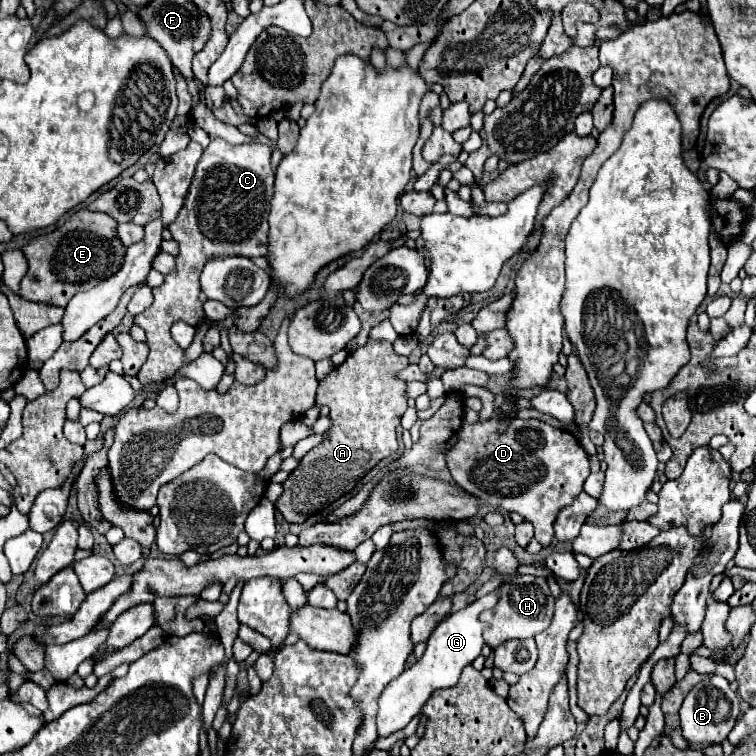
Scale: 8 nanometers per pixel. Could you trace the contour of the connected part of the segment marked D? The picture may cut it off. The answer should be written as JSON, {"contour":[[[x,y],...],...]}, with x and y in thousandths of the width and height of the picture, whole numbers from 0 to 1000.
{"contour":[[[653,553],[632,561],[611,561],[606,569],[608,582],[590,603],[593,622],[603,640],[638,667],[685,677],[701,688],[709,701],[709,714],[725,722],[741,672],[759,664],[780,627],[778,601],[757,571],[733,566],[717,556],[677,553],[667,571],[661,571],[659,563]]]}

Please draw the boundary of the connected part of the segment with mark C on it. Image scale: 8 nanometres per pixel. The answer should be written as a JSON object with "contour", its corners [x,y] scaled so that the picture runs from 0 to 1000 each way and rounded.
{"contour":[[[280,183],[275,196],[270,198],[259,230],[254,235],[251,251],[243,265],[243,275],[233,286],[228,296],[222,296],[222,304],[228,307],[228,315],[235,320],[238,333],[233,339],[233,354],[217,365],[217,376],[204,381],[204,399],[198,407],[193,407],[188,415],[180,418],[180,429],[190,434],[193,439],[193,452],[198,458],[198,466],[193,479],[183,492],[183,503],[196,511],[196,508],[214,508],[225,503],[238,487],[243,487],[246,479],[246,463],[230,452],[225,444],[225,431],[233,423],[243,423],[246,429],[259,431],[262,426],[270,423],[269,401],[262,397],[265,389],[265,373],[262,365],[275,344],[288,336],[317,336],[325,341],[339,341],[339,339],[354,339],[354,283],[357,283],[357,265],[362,259],[362,225],[357,222],[357,204],[360,198],[349,190],[341,188],[328,188],[328,190],[302,190],[294,183]]]}

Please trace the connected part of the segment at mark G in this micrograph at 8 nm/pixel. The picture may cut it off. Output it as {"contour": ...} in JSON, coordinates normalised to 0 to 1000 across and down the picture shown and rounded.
{"contour":[[[648,783],[646,788],[619,799],[614,807],[601,810],[593,815],[593,820],[582,823],[571,841],[566,844],[566,857],[561,868],[545,878],[540,886],[534,886],[521,902],[516,902],[508,915],[500,923],[500,944],[497,944],[497,960],[500,960],[500,974],[513,976],[516,971],[532,966],[563,931],[566,921],[579,913],[579,910],[593,910],[601,907],[608,897],[608,889],[614,881],[624,878],[627,870],[635,868],[640,844],[635,839],[635,810],[643,804],[651,804],[656,799],[656,783]]]}

